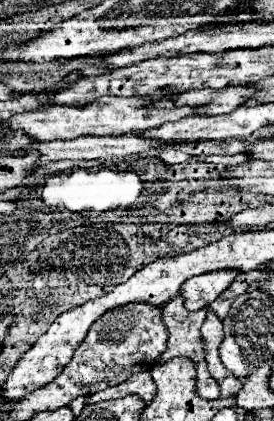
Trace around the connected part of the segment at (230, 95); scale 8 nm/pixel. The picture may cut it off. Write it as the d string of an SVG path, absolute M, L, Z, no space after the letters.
M226 86L222 90L212 90L212 88L204 88L204 90L188 90L178 94L174 100L170 100L170 104L186 104L186 106L204 106L202 114L208 116L216 116L216 114L230 114L234 108L242 106L248 98L252 98L256 92L254 86Z

